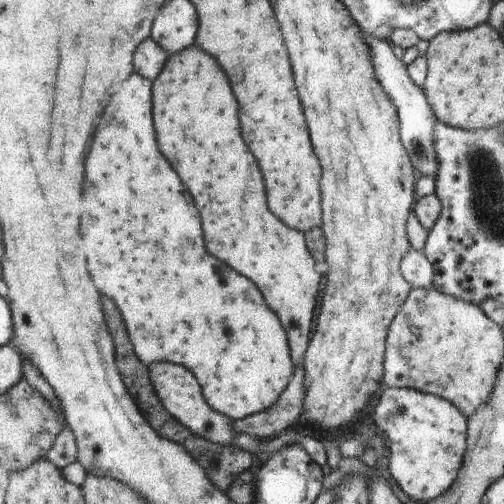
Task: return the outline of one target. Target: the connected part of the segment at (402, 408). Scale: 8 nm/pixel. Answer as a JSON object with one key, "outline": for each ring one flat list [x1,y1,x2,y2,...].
{"outline":[[388,387,378,398,374,408,374,422,378,432,387,440,389,451,385,458,387,474,396,480,400,489,412,501,428,502,450,490,463,468,467,452,467,417,451,401,406,387]]}

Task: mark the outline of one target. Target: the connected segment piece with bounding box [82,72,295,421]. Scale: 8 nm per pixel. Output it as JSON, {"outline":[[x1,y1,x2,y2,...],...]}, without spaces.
{"outline":[[134,72,132,78,128,78,124,84,120,84,116,88,112,104,108,106,108,112,104,112,102,124,96,132,96,140,94,140,92,152,88,156,88,176,86,176,86,186,84,186,84,188,88,188,88,196,84,196,86,198,84,200,86,212,84,212,82,228,84,228,84,238,90,244,90,256,92,256,92,260,88,260,88,262,98,264,98,266,102,266,102,270,106,270,106,294,112,296,120,304,120,308,126,316,126,322,128,322,127,327,132,332,131,336,134,338,133,343,138,350,139,357,147,365,157,362,171,362,188,367,199,377,205,397,209,400,212,408,235,421,241,421,247,419,250,415,272,408,283,392,287,390,287,387,290,386,288,382,291,382,292,372,295,372,291,359,291,348,288,348,290,338,286,338,287,331,283,327,279,315,263,299,263,293,259,291,259,287,253,281,248,280,244,273,239,273,234,268,230,268,219,257,210,254,210,249,206,248,203,215,196,206,196,200,190,194,188,186,182,182,180,174,172,168,170,160,160,152,154,120,154,86,155,82,152,79,148,80,148,77,144,78,142,74]]}

